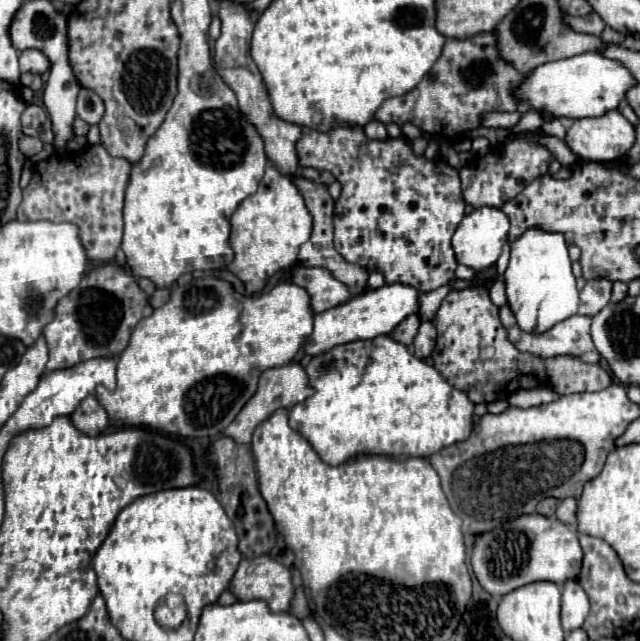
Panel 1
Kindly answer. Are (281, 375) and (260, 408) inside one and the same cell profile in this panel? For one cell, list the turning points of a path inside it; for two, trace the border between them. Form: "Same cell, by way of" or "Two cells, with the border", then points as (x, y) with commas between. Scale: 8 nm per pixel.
Same cell, by way of (265, 391)

